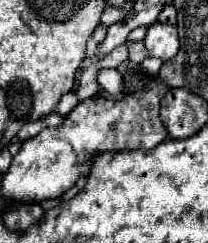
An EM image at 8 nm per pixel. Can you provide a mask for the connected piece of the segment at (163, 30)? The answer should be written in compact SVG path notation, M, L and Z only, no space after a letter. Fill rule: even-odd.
M151 25L147 29L147 37L145 37L145 47L147 47L147 55L149 57L157 57L161 61L169 61L171 57L177 55L179 51L179 35L177 35L177 27L173 25Z

